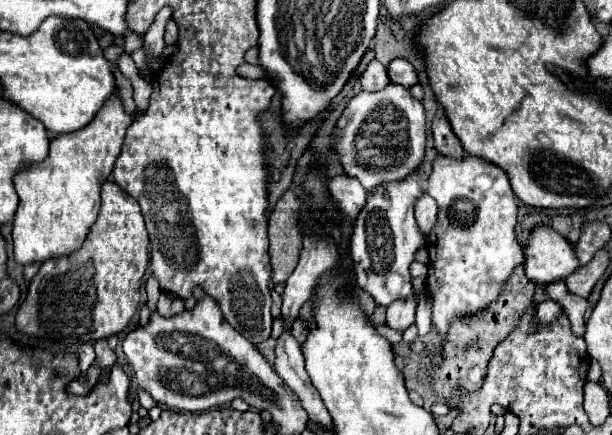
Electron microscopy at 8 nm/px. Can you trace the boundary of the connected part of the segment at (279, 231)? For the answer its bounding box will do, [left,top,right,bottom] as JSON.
[269,190,301,284]

